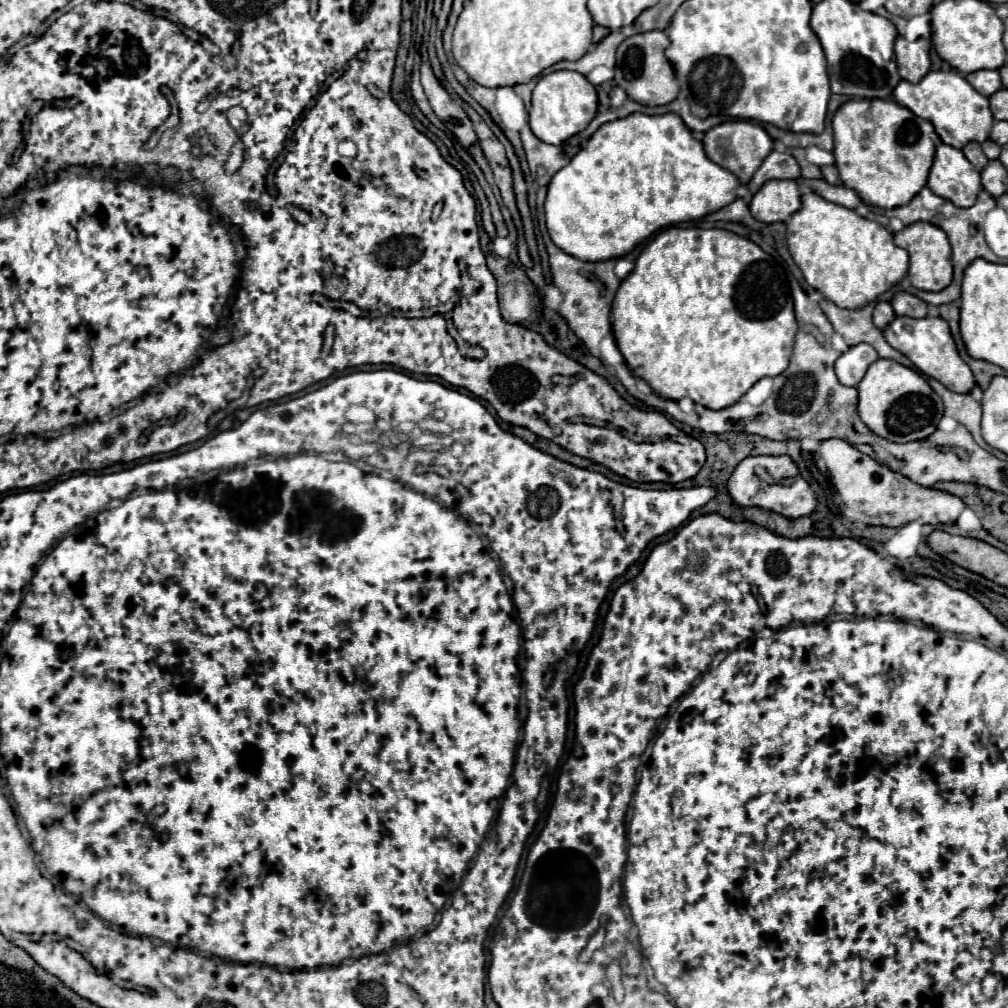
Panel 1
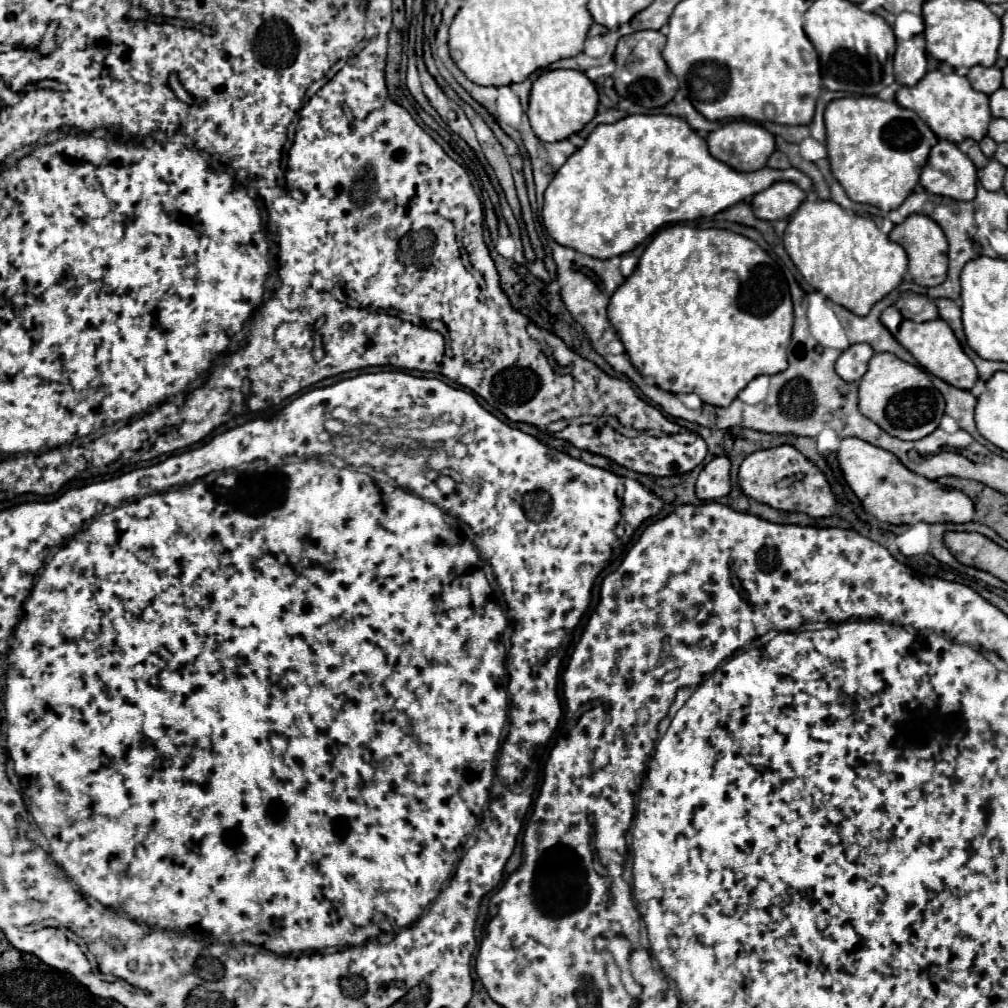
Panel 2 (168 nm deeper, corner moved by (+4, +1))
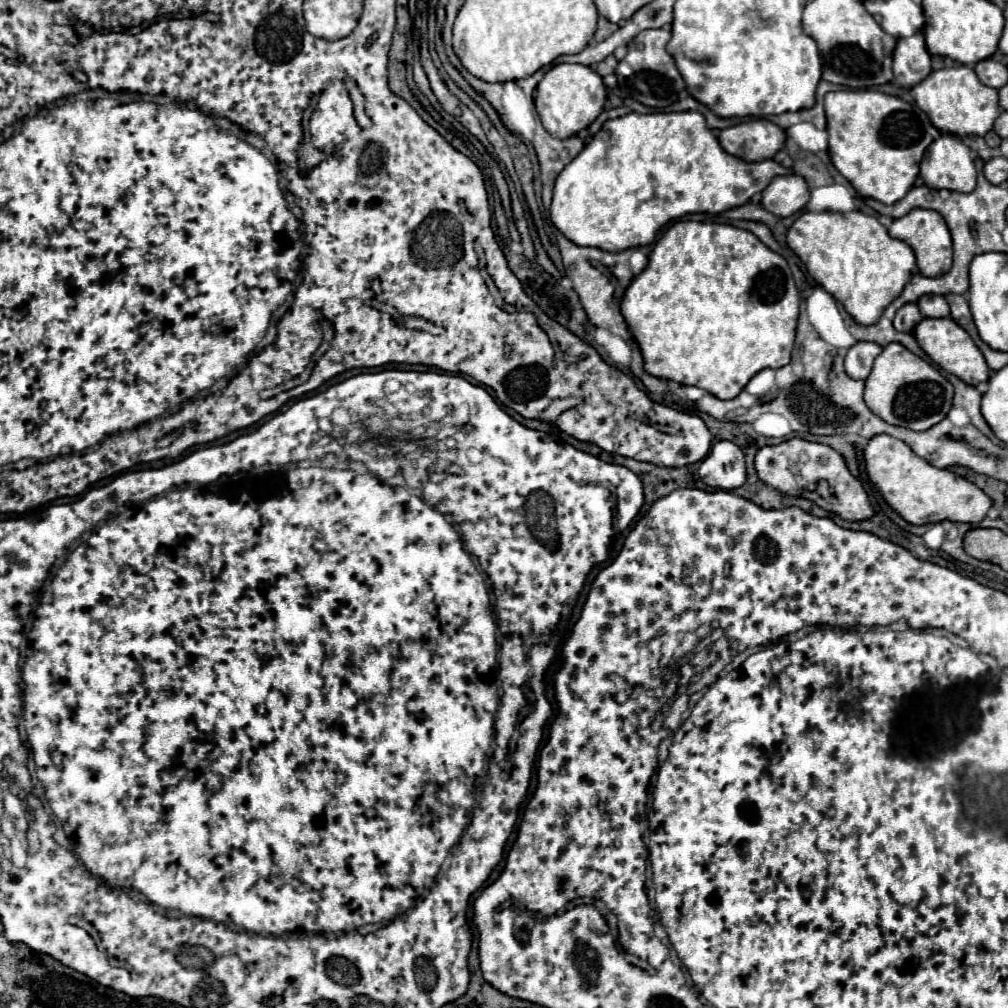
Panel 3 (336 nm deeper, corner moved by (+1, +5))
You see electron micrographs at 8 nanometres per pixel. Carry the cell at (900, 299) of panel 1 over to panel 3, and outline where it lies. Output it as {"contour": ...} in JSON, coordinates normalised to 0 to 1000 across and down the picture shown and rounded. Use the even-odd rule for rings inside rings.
{"contour":[[[917,293],[911,297],[911,305],[917,314],[942,314],[942,303],[937,293]]]}

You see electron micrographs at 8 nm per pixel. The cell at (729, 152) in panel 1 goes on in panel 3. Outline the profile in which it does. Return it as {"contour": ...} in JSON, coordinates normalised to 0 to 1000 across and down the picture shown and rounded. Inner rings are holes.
{"contour":[[[748,118],[716,128],[712,138],[724,154],[738,160],[758,160],[766,158],[778,146],[780,132],[762,118]]]}

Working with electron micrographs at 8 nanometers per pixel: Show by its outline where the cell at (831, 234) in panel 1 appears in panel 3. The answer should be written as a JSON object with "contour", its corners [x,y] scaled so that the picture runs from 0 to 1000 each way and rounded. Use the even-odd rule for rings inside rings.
{"contour":[[[798,209],[782,227],[782,245],[796,257],[810,281],[815,283],[825,295],[829,295],[851,322],[867,322],[875,314],[877,307],[895,291],[897,283],[903,279],[905,267],[909,263],[907,249],[897,239],[883,235],[879,225],[869,215],[857,213],[853,209]]]}

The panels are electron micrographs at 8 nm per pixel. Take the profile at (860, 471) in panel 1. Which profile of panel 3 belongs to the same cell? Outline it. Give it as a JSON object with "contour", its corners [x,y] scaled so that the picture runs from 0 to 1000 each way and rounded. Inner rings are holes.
{"contour":[[[869,432],[857,443],[859,469],[869,485],[875,489],[879,499],[889,505],[901,519],[919,521],[933,517],[956,517],[972,519],[984,503],[984,495],[960,475],[923,461],[919,455],[911,453],[897,438],[885,432]]]}

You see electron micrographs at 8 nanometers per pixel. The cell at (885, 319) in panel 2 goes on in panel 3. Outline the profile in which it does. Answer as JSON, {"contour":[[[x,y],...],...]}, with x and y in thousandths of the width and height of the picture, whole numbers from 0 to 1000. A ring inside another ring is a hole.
{"contour":[[[901,301],[889,310],[886,322],[889,327],[903,330],[915,318],[913,307],[909,301]]]}

